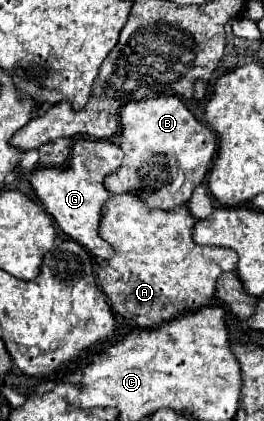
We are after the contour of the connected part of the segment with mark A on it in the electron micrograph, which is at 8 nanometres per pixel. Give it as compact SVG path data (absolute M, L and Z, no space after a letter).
M131 193L111 195L107 199L99 237L115 249L115 255L101 263L97 279L113 311L149 329L209 303L219 273L235 271L237 253L195 245L191 241L193 225L195 219L185 205L173 211L159 211L147 209L147 205L143 205L139 197L131 197Z

